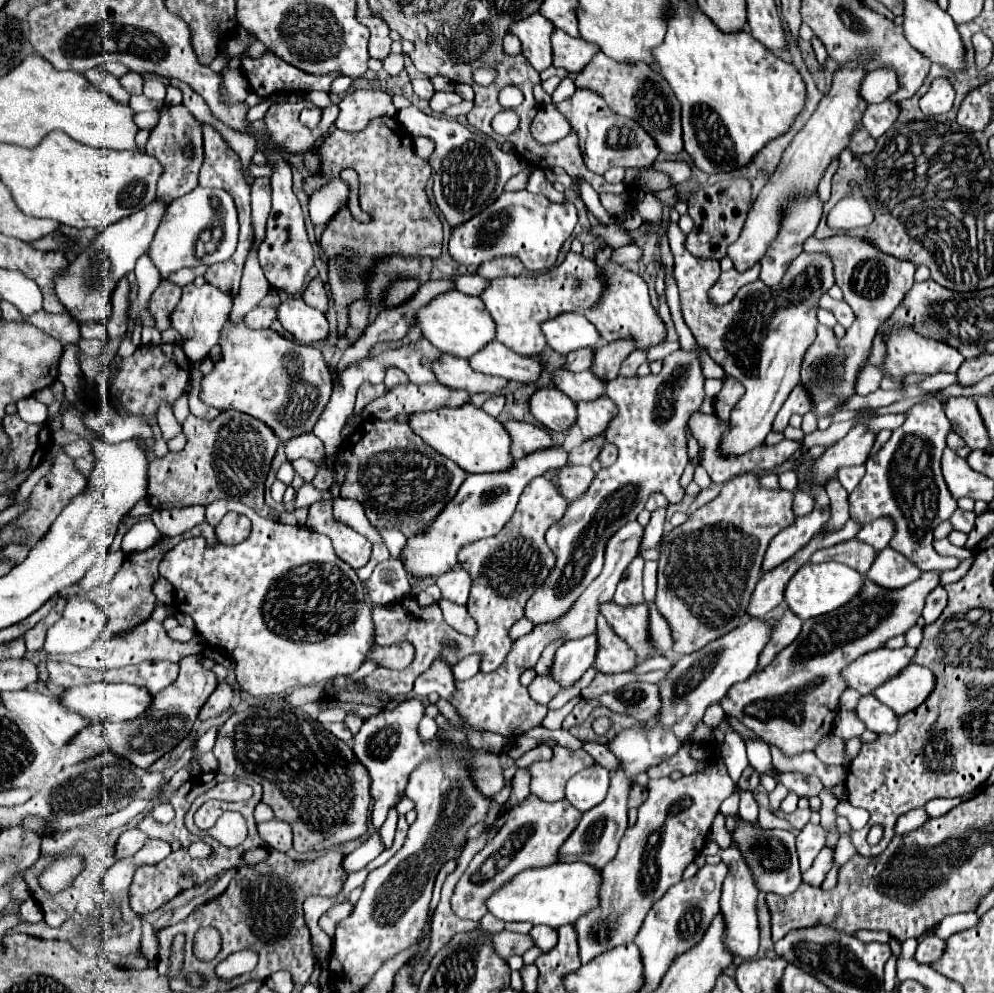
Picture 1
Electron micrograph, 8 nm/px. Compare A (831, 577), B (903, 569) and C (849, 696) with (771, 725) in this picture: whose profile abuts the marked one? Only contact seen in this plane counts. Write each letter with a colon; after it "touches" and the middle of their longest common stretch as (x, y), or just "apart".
A: touches (841, 606)
B: touches (892, 589)
C: touches (840, 697)

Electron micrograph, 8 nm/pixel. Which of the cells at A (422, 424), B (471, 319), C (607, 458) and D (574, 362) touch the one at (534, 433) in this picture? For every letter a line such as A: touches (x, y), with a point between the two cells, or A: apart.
A: touches (511, 441)
B: apart
C: apart
D: apart

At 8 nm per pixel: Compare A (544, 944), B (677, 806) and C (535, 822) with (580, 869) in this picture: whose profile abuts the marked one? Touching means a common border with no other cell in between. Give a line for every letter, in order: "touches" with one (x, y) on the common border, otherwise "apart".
A: touches (546, 925)
B: touches (599, 899)
C: touches (512, 878)

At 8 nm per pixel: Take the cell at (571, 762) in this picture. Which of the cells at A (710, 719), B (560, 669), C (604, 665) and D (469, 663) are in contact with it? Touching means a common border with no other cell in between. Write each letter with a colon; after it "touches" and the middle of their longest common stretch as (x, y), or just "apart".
A: apart
B: apart
C: apart
D: apart

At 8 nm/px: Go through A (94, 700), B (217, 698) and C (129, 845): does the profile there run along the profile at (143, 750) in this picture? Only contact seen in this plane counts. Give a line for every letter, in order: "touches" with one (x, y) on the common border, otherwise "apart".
A: touches (130, 719)
B: touches (206, 700)
C: apart

